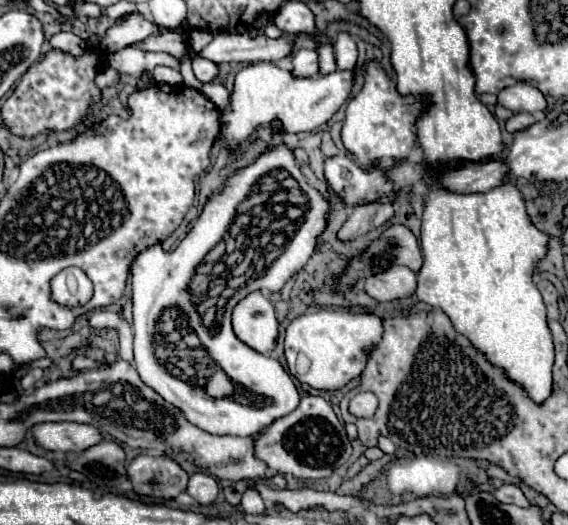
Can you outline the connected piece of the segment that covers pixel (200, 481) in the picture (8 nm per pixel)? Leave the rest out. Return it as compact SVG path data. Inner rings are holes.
M192 474L188 482L188 494L198 506L210 506L218 496L218 484L210 474Z

